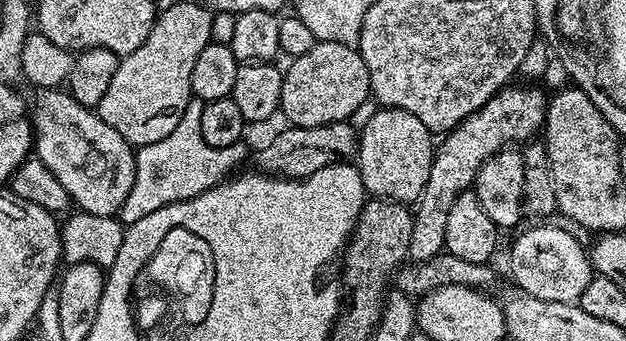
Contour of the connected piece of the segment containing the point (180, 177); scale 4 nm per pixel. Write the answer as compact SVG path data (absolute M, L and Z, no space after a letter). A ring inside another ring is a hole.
M193 96L171 136L156 144L138 147L133 188L129 190L117 215L123 225L128 226L137 220L154 217L159 211L166 209L169 203L197 197L220 181L221 177L218 175L222 167L227 168L232 162L248 155L249 149L241 140L223 150L216 150L204 142L200 133L201 114L195 114L195 118L191 118L191 106L199 106L199 110L203 112L205 104L202 97ZM178 146L182 150L176 154Z

